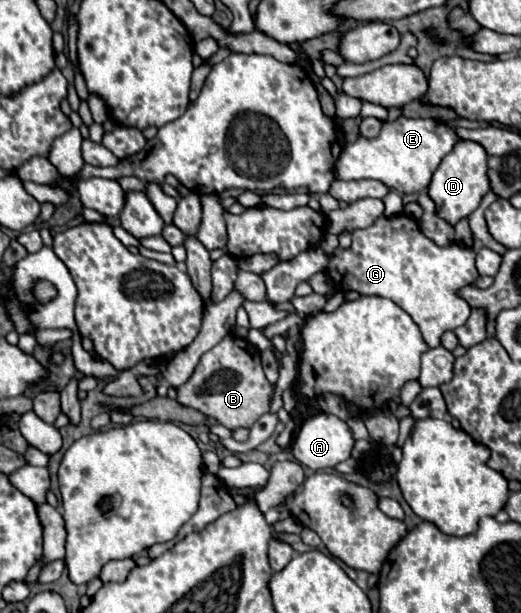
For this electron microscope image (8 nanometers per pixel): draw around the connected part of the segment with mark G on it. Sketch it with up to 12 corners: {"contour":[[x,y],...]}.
{"contour":[[407,214],[351,232],[325,274],[393,300],[437,348],[469,318],[474,251]]}

